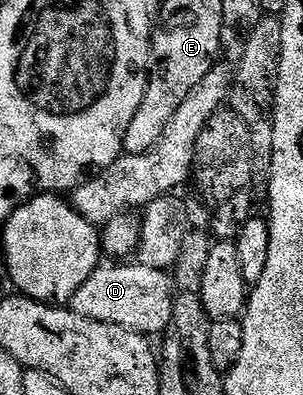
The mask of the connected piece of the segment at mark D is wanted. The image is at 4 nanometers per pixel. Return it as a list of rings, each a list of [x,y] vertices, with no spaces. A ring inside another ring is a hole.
[[[133,261],[118,262],[121,263],[118,267],[98,266],[89,281],[74,293],[72,310],[88,319],[121,324],[142,333],[168,332],[173,325],[179,296],[174,276],[160,267],[147,267],[140,261],[129,262]]]

